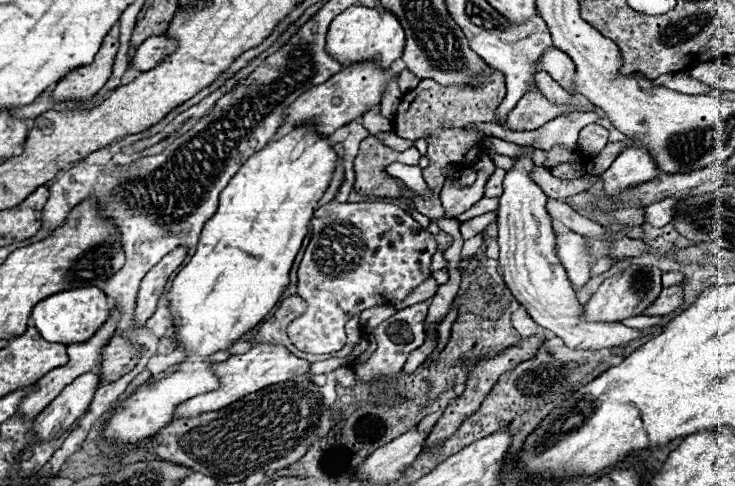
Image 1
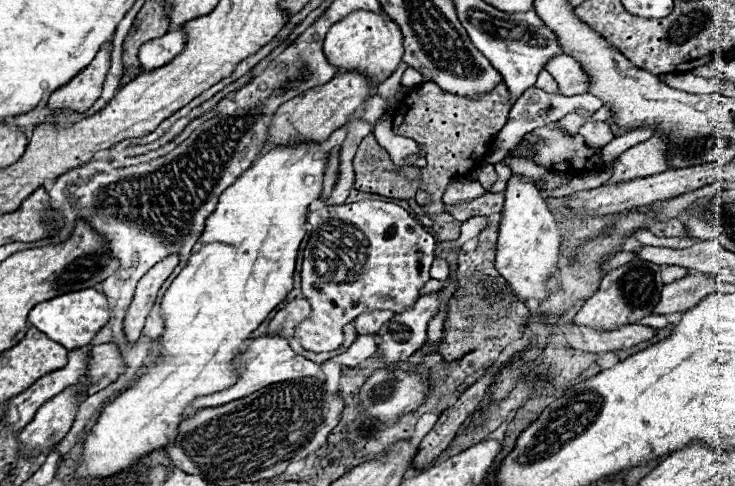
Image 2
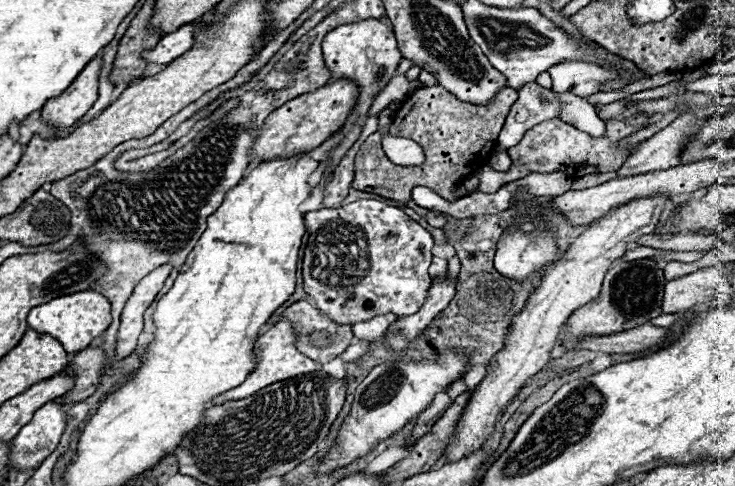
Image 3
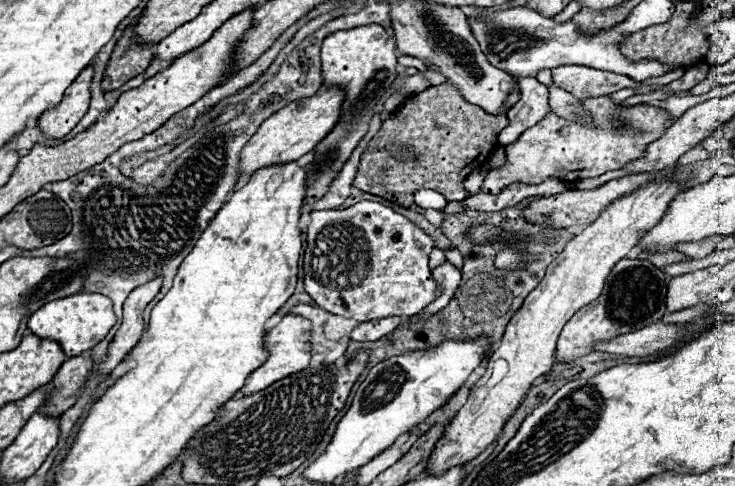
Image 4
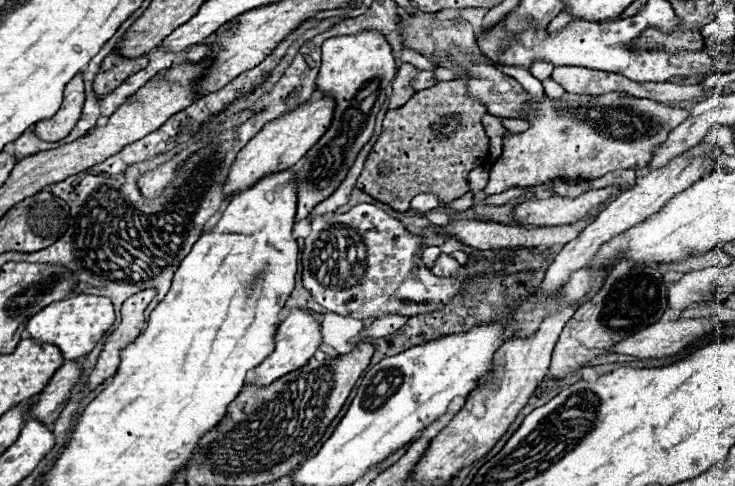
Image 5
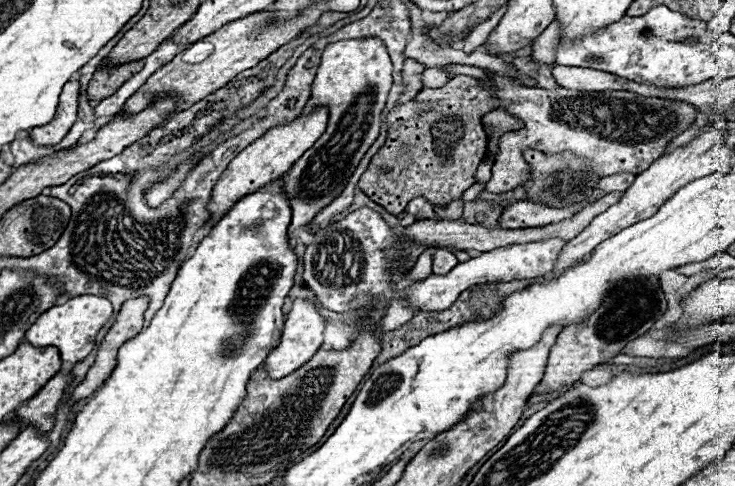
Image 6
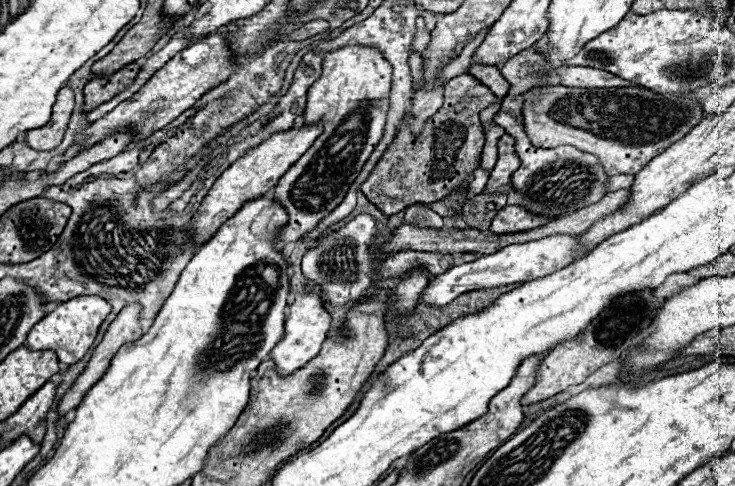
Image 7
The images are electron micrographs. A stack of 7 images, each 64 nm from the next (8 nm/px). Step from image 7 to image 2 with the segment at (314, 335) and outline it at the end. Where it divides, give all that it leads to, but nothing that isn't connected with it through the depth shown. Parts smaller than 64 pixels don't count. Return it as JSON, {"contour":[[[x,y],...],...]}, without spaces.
{"contour":[[[262,336],[262,338],[254,338],[254,342],[246,348],[246,352],[242,352],[240,356],[234,358],[236,364],[236,372],[238,372],[238,380],[236,384],[232,384],[230,388],[222,390],[222,392],[214,392],[208,396],[200,396],[196,398],[190,406],[188,406],[188,414],[194,414],[202,408],[216,408],[216,406],[224,406],[232,400],[240,400],[244,396],[250,396],[252,392],[266,388],[270,384],[276,382],[284,382],[284,380],[294,380],[294,378],[302,378],[302,376],[314,376],[322,382],[325,381],[325,375],[321,368],[318,368],[316,362],[306,360],[304,356],[298,356],[284,338],[278,336]]]}

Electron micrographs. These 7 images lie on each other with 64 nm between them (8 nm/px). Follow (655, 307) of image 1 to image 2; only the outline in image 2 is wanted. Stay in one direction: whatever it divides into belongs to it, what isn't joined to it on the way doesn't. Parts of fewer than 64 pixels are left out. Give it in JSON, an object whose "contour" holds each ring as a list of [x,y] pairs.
{"contour":[[[696,273],[695,276],[686,276],[682,280],[666,284],[654,308],[654,314],[672,314],[692,308],[710,292],[714,292],[712,277],[712,275],[703,276],[701,273]]]}

